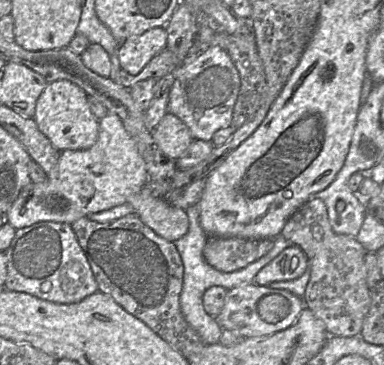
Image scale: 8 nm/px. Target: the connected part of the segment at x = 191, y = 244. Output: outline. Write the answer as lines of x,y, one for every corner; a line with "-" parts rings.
197,205
191,206
186,210
189,218
188,232
179,240
174,242
178,253
181,256
184,266
183,286
180,294
180,308
187,323
198,333
204,344
217,344
221,337
222,328
214,317
208,315
203,307
203,294
213,286
221,286
226,290
253,283
257,273
267,264
269,264
278,254
288,248
291,242
281,234
275,237
272,249
263,257
249,264
243,269
231,273
224,273
210,266
203,257
203,248
208,239
199,222
199,210

